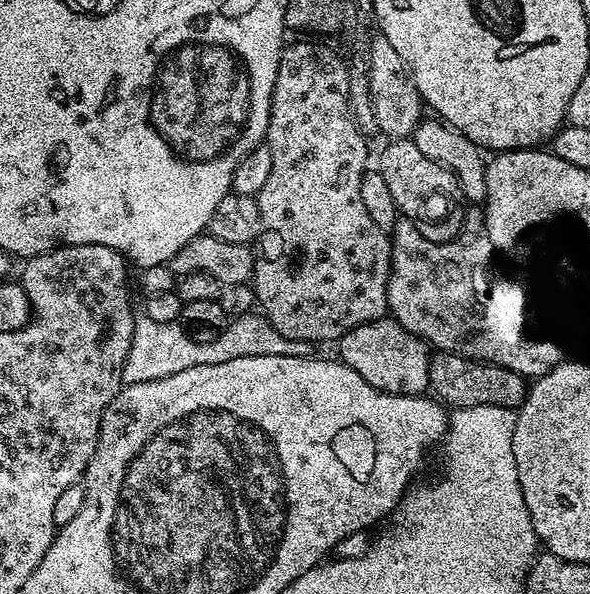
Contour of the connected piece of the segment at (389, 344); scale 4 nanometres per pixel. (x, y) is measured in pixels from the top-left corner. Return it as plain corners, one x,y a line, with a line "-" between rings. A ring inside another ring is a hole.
394,319
370,321
361,327
353,327
353,331
340,337
337,342
338,360
344,365
353,367
369,387
382,393
390,393
396,388
399,377
411,377
424,364
423,349
425,345
420,338
415,337
401,323

